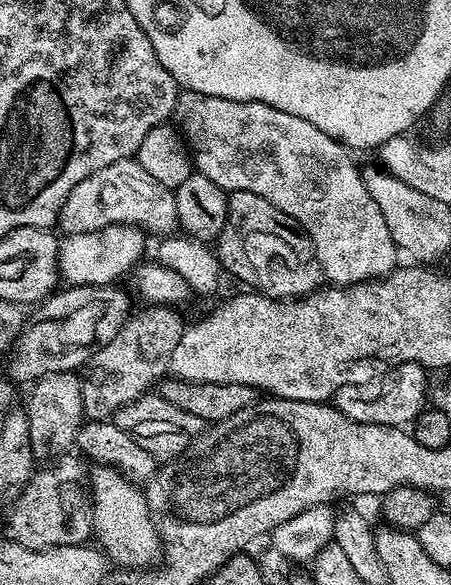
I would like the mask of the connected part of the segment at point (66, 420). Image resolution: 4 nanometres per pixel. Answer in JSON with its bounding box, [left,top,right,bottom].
[29,371,85,462]

